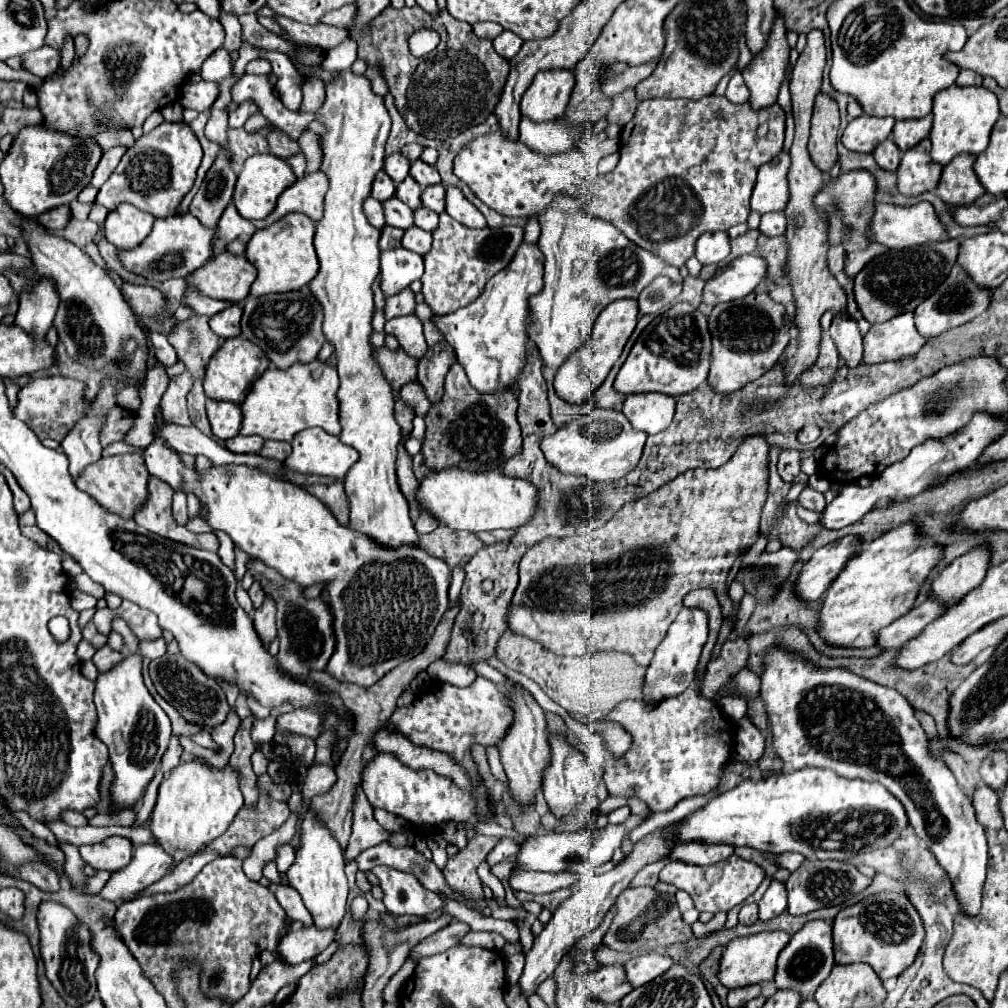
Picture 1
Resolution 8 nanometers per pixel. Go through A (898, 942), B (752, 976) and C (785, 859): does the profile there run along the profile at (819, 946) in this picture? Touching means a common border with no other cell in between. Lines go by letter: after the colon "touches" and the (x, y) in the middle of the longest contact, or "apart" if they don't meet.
A: touches (832, 943)
B: touches (778, 955)
C: apart

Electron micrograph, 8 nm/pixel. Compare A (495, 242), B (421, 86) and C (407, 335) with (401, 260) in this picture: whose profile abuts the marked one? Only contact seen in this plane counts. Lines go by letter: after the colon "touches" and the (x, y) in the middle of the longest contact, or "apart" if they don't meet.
A: touches (424, 267)
B: apart
C: apart

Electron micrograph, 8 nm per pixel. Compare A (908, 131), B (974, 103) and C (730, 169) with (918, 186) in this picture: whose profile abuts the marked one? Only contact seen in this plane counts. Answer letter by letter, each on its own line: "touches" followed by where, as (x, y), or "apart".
A: touches (915, 144)
B: touches (930, 154)
C: apart

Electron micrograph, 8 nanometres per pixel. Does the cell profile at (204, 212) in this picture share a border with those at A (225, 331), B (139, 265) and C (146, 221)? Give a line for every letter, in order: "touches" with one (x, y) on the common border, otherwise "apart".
A: apart
B: touches (201, 220)
C: apart

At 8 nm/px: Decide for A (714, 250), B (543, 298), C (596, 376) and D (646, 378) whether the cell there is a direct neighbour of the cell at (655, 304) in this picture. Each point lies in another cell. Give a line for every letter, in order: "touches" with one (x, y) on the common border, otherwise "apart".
A: apart
B: touches (656, 277)
C: touches (638, 307)
D: touches (666, 307)

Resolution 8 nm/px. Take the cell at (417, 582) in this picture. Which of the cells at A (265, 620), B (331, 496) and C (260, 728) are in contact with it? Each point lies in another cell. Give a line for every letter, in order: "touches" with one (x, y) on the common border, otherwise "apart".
A: apart
B: touches (325, 505)
C: apart

